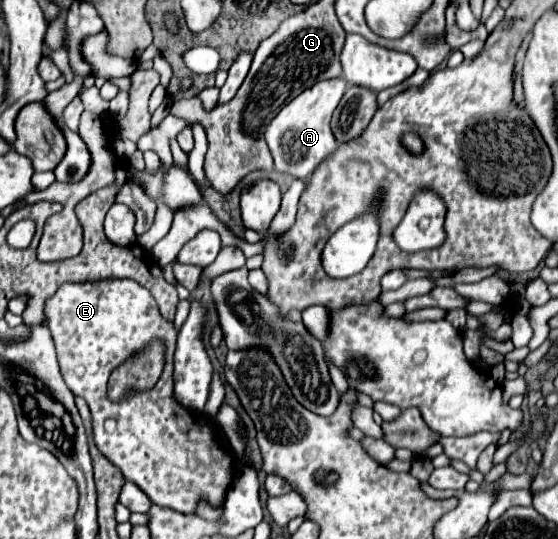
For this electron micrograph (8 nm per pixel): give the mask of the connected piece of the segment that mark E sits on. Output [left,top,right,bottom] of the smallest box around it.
[45,279,235,515]

